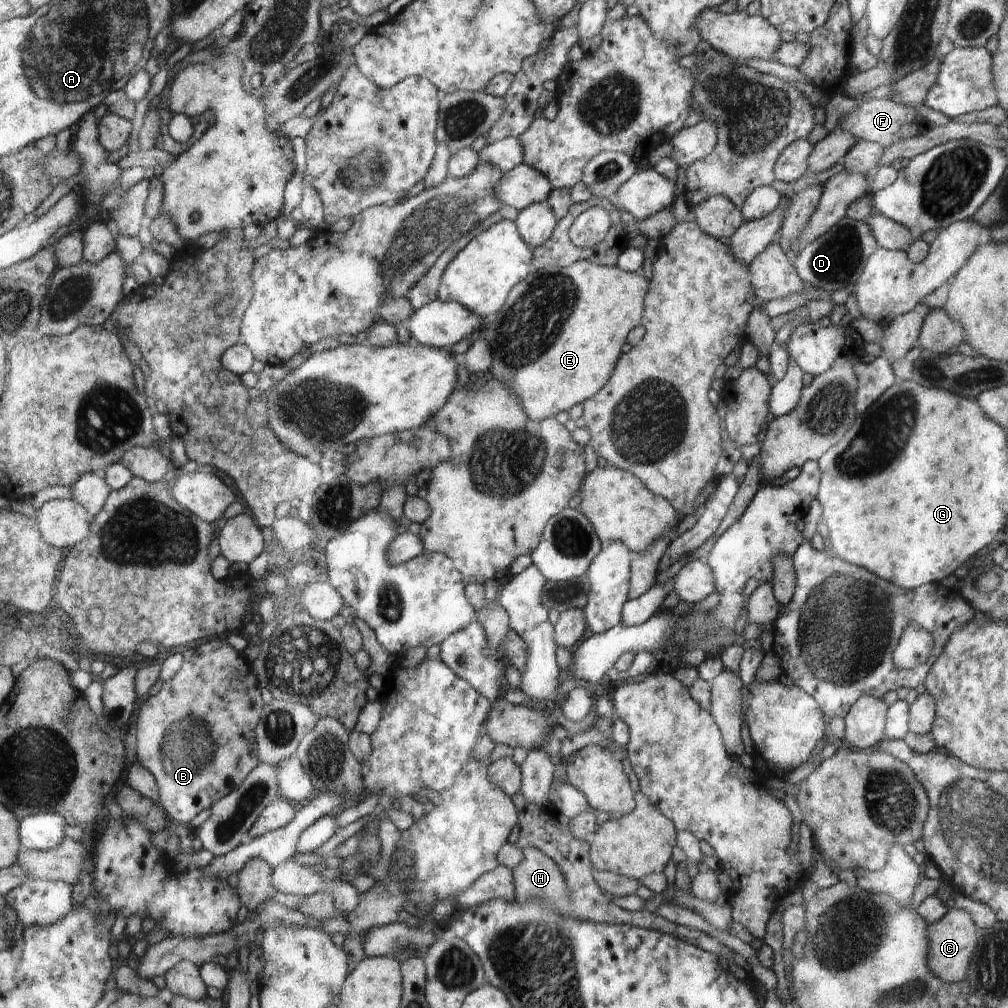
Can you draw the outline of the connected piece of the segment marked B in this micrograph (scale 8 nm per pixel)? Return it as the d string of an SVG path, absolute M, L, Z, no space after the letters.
M226 640L202 644L170 680L163 682L159 694L150 696L140 706L137 762L158 778L158 805L166 812L170 822L190 826L200 812L208 812L216 801L230 795L259 766L256 724L262 718L265 705L264 688L260 686L252 663L244 651L232 647Z

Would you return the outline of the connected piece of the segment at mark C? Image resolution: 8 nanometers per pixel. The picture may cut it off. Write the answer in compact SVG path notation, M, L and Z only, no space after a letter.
M951 904L939 921L928 924L929 967L939 979L950 984L965 980L973 950L977 945L977 930L978 927L972 921L970 913L964 909L957 909Z

